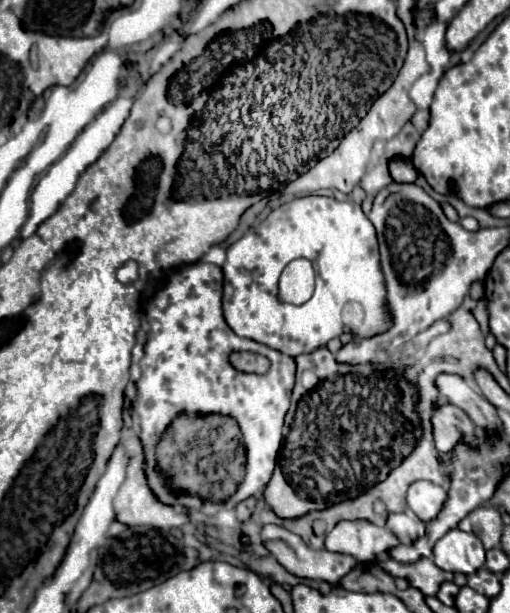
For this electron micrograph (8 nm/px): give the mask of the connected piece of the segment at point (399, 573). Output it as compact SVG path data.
M384 557L380 561L380 567L390 573L392 577L402 577L406 579L412 587L420 589L424 595L436 595L436 591L440 589L440 585L444 581L452 581L452 573L442 571L440 567L436 567L430 559L418 559L416 563L398 563L396 559Z

